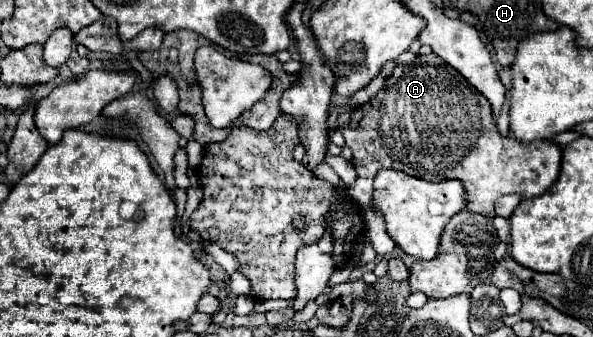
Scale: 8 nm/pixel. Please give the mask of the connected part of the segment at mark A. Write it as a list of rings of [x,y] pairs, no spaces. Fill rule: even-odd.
[[[434,53],[418,55],[412,63],[398,65],[392,77],[386,81],[384,89],[380,89],[370,103],[352,111],[352,125],[344,127],[342,135],[354,153],[358,175],[356,183],[348,187],[348,195],[352,195],[352,199],[362,207],[370,205],[374,175],[380,169],[398,169],[424,181],[462,181],[466,189],[466,209],[492,219],[494,201],[500,195],[516,193],[530,199],[546,193],[558,179],[562,159],[560,147],[552,141],[534,141],[524,145],[512,137],[502,139],[492,121],[486,97],[482,97],[458,71],[454,71]]]

